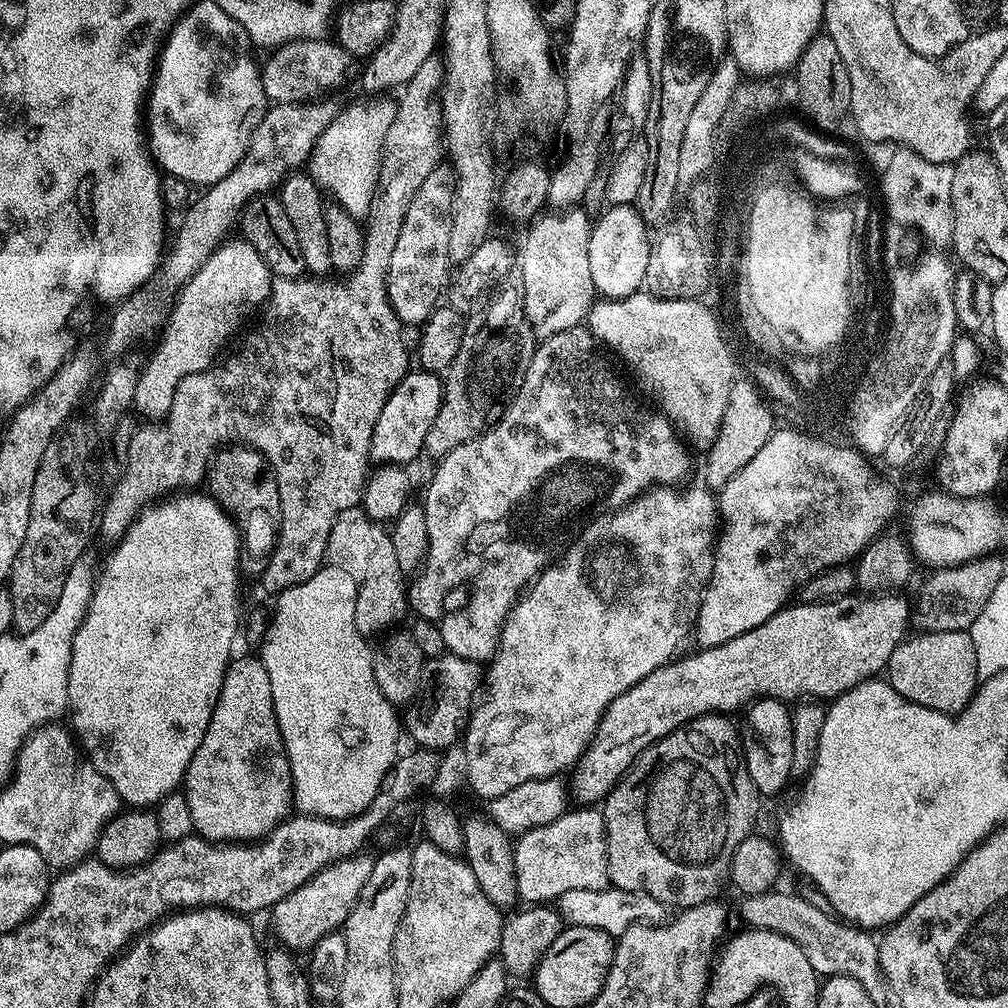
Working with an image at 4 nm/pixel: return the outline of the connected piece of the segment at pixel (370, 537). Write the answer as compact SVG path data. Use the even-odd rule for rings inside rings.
M356 505L344 510L331 527L327 544L327 561L346 572L354 579L356 600L354 624L365 639L379 637L391 631L408 612L406 582L389 531L365 514L363 507Z

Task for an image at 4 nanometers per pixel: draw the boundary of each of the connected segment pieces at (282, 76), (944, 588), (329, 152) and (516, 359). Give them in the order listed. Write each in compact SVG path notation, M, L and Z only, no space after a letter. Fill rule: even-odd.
M328 38L292 40L267 53L268 61L260 68L260 81L265 97L272 104L302 104L323 97L331 88L336 88L348 72L350 57L339 42Z
M989 554L980 556L976 560L967 560L964 564L955 564L953 568L937 568L931 573L932 577L920 588L920 597L914 600L914 620L921 624L920 628L925 632L934 631L964 631L971 629L972 624L978 618L978 614L984 612L986 602L990 602L990 594L994 594L994 586L1002 582L1006 575L1006 568L999 560L999 555Z
M332 124L325 130L324 136L318 138L310 157L310 175L325 193L340 203L346 211L357 218L367 217L370 202L376 193L380 157L384 150L384 128L344 128L344 124Z
M508 296L498 297L477 316L469 315L462 334L462 346L458 346L454 362L450 362L448 371L442 376L442 406L438 418L434 418L434 426L430 426L430 434L426 434L424 452L439 458L487 432L520 392L537 343L536 331L523 307Z

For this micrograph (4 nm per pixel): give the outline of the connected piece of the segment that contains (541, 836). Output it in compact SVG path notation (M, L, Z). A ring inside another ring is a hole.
M596 806L580 807L584 808L573 807L563 812L554 822L531 828L515 837L514 870L518 878L518 897L521 901L525 900L525 905L559 901L560 896L566 894L566 890L602 890L609 887L603 811Z

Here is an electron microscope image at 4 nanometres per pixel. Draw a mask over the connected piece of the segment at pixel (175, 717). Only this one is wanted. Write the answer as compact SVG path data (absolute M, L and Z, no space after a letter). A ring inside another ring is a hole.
M172 494L167 498L161 498L148 505L143 512L136 515L136 519L132 521L132 525L119 540L115 541L112 553L108 557L103 557L102 563L98 568L98 575L95 577L94 583L91 585L92 592L88 596L88 608L84 611L84 621L78 626L78 630L74 634L74 642L72 643L72 653L70 654L70 674L68 675L68 712L72 716L71 731L74 733L75 739L78 741L79 747L82 749L83 755L90 759L91 767L96 768L101 774L109 780L114 786L114 790L118 790L121 801L128 806L155 806L169 796L171 792L177 791L181 787L185 774L188 772L190 762L194 758L194 754L198 750L198 746L202 742L202 738L206 734L206 730L212 721L214 714L214 706L220 697L220 691L224 685L224 675L228 669L230 661L233 659L234 651L232 647L236 644L236 631L241 631L242 616L240 620L240 572L242 573L242 545L240 543L240 531L236 529L236 523L231 516L207 494L201 496L192 496L196 494Z

